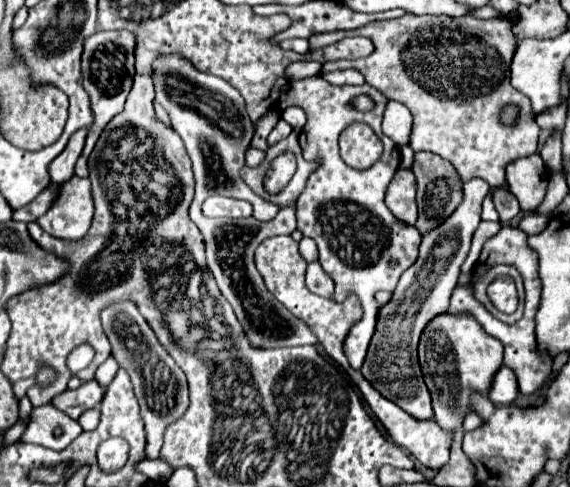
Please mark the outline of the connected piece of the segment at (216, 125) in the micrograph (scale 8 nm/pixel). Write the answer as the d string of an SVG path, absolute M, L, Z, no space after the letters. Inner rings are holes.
M180 55L158 57L158 61L154 63L154 85L156 101L160 103L154 103L156 119L162 121L166 127L174 127L192 159L196 177L194 201L204 201L210 195L246 199L254 207L254 219L274 219L278 213L278 205L258 197L240 177L242 167L246 167L246 151L250 149L250 141L254 137L254 125L248 119L244 99L234 99L234 87L222 87L222 79L200 73Z

